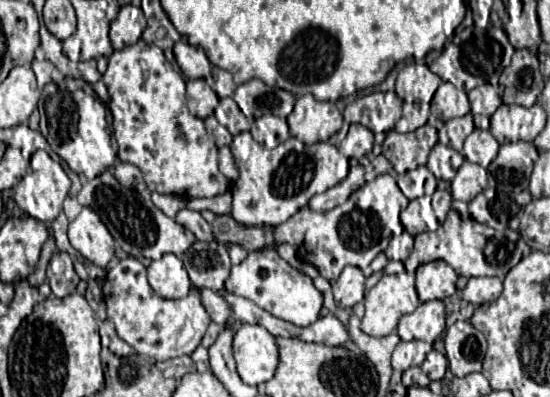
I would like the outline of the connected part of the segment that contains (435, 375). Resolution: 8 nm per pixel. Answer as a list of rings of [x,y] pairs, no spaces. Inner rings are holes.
[[[432,349],[422,363],[422,371],[430,377],[430,381],[440,381],[446,373],[446,367],[448,367],[448,359],[436,349]]]

